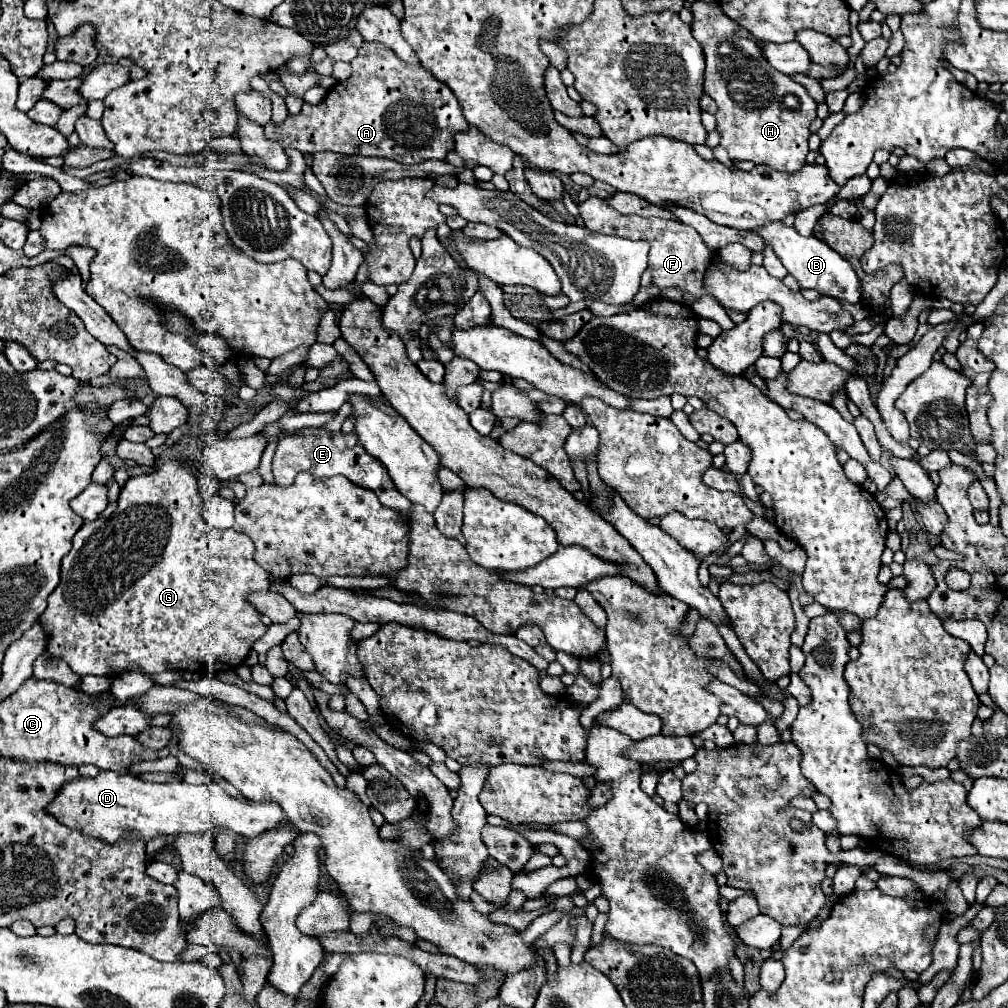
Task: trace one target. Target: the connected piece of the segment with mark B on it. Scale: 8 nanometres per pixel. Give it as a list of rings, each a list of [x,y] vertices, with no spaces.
[[[771,221],[771,223],[767,223],[759,229],[753,229],[753,233],[757,233],[765,241],[765,245],[769,245],[775,251],[775,255],[781,259],[785,269],[799,281],[799,285],[803,289],[815,289],[821,295],[829,295],[829,297],[835,297],[835,299],[845,299],[849,303],[859,303],[861,301],[861,289],[859,289],[861,285],[859,285],[857,273],[827,243],[815,239],[813,235],[809,235],[809,237],[799,235],[795,227],[789,227],[783,221]]]

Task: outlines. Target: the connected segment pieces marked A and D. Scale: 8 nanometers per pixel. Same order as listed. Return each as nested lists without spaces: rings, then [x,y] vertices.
[[[363,43],[357,59],[351,61],[353,73],[347,81],[335,83],[325,99],[317,105],[303,103],[299,115],[289,115],[281,125],[267,123],[265,135],[279,143],[283,149],[293,147],[301,153],[319,153],[319,151],[335,151],[345,155],[367,155],[367,157],[387,157],[399,163],[423,163],[427,159],[445,159],[453,149],[453,135],[459,131],[467,131],[469,125],[463,121],[463,113],[459,109],[457,97],[431,77],[421,65],[409,67],[391,53],[385,45],[379,43]]]
[[[101,771],[95,779],[79,777],[61,787],[55,801],[47,807],[67,827],[81,829],[85,835],[99,837],[101,841],[115,843],[123,835],[141,837],[149,841],[155,835],[177,835],[177,833],[207,833],[213,827],[239,833],[243,837],[257,837],[269,829],[291,827],[297,835],[303,835],[285,817],[283,809],[275,801],[243,801],[231,797],[217,783],[189,785],[179,783],[149,783],[133,775],[119,775],[115,771]]]

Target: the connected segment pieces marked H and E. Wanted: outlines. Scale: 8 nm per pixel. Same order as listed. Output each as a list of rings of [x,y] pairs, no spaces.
[[[693,3],[691,7],[695,19],[693,19],[693,35],[701,43],[707,69],[705,69],[705,93],[717,103],[717,131],[721,133],[721,147],[729,153],[733,161],[753,161],[767,165],[777,171],[797,171],[805,163],[807,139],[811,137],[809,125],[815,119],[815,101],[809,97],[805,87],[789,79],[787,75],[779,73],[777,69],[771,69],[767,65],[765,57],[761,55],[757,43],[753,39],[741,39],[735,29],[737,23],[731,21],[721,7],[709,7],[703,3]]]
[[[303,427],[295,431],[293,435],[281,437],[277,441],[277,451],[273,457],[273,475],[275,483],[279,487],[289,487],[297,473],[311,473],[315,479],[329,479],[333,475],[345,475],[349,481],[353,481],[359,487],[371,489],[379,501],[395,511],[403,511],[403,517],[409,521],[411,503],[407,497],[403,497],[395,485],[391,485],[391,477],[387,477],[387,469],[379,465],[379,459],[371,457],[363,445],[359,445],[359,437],[355,437],[355,431],[343,433],[343,431],[329,431],[321,427]]]

